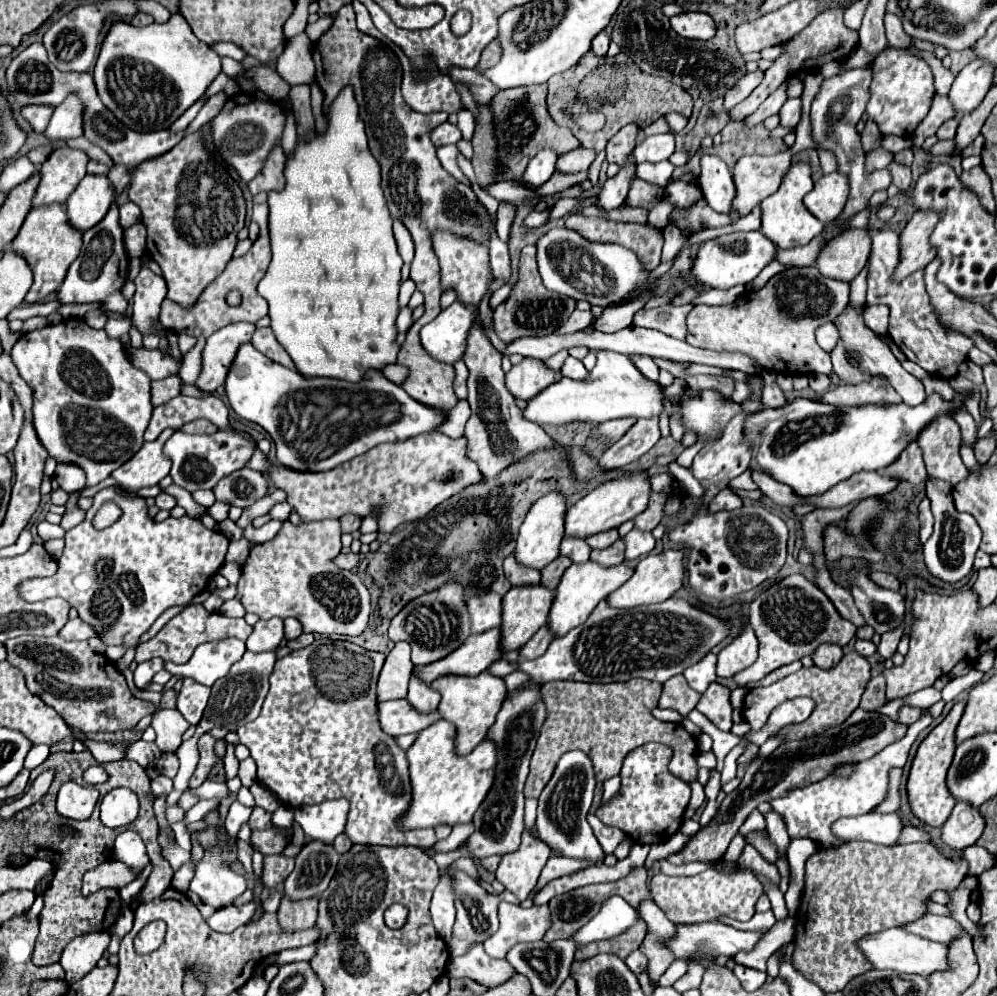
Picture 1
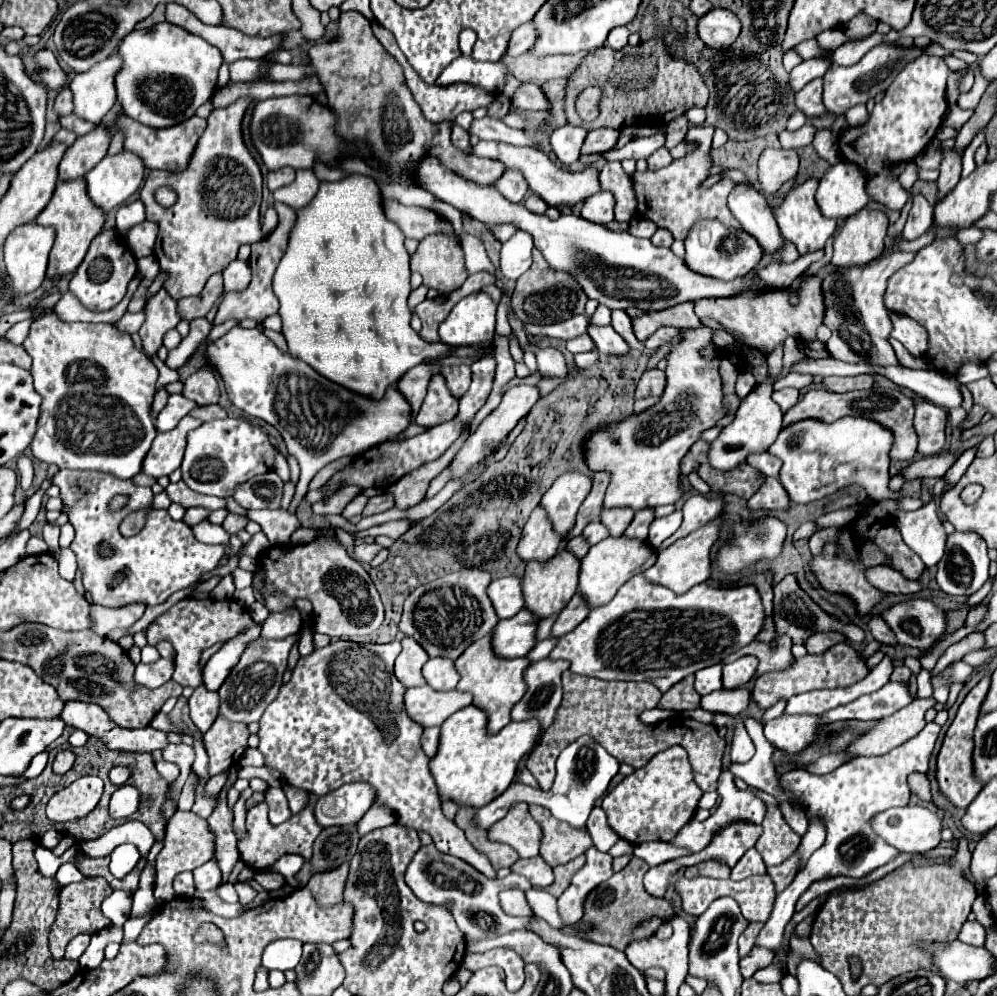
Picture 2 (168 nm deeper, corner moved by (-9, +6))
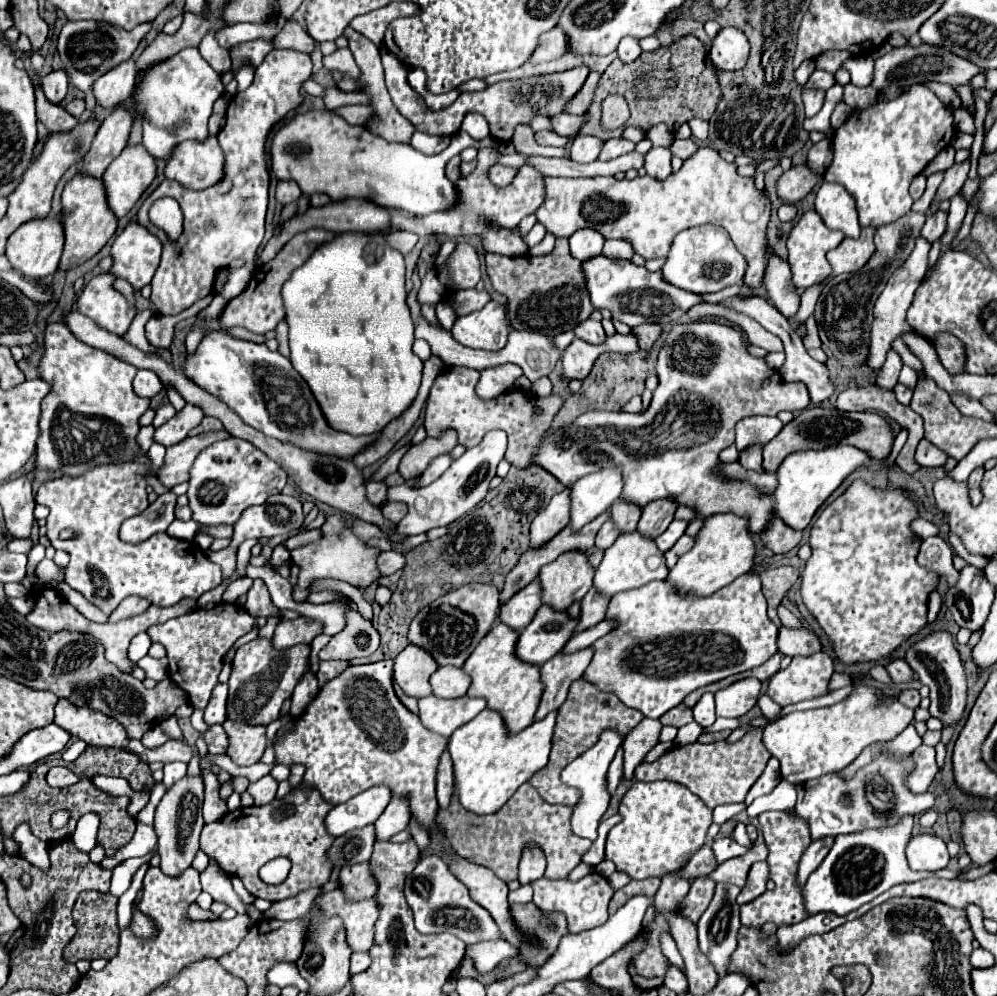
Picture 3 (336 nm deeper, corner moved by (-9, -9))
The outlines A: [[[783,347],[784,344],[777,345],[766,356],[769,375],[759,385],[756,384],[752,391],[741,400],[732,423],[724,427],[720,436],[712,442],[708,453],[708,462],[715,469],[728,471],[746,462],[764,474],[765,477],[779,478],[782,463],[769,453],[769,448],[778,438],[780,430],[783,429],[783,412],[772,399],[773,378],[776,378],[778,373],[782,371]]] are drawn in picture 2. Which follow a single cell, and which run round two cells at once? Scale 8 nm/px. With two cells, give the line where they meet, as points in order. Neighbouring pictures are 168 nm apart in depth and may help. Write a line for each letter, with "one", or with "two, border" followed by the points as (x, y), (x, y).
A: two, border (768, 450), (752, 452), (746, 458), (746, 461)

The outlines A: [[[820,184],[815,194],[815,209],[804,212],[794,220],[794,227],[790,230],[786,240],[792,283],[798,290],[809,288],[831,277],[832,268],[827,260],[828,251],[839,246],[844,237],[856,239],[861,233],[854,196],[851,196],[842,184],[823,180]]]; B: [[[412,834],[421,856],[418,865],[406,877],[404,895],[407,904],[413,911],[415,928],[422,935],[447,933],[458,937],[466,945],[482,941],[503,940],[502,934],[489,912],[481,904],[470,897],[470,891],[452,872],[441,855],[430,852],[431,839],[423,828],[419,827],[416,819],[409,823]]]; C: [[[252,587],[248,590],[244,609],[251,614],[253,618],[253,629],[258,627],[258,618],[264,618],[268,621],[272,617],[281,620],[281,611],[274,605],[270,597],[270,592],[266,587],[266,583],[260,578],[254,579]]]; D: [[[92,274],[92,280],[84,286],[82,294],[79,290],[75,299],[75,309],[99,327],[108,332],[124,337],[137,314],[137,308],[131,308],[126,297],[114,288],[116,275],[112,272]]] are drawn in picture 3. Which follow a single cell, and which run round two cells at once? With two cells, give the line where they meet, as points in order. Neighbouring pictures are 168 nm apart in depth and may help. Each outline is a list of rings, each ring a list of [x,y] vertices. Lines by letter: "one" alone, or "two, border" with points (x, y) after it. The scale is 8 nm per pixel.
A: two, border (815, 208), (822, 221), (830, 229), (839, 230), (845, 236)
B: one
C: one
D: one

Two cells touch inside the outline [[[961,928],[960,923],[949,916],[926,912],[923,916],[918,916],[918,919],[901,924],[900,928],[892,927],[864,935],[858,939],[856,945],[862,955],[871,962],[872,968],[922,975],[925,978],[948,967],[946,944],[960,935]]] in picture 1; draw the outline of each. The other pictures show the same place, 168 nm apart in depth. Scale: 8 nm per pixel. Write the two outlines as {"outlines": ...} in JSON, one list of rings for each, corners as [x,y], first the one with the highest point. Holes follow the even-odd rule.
{"outlines":[[[[928,912],[918,916],[918,919],[900,925],[900,930],[906,933],[943,944],[948,944],[952,939],[957,938],[961,928],[960,923],[949,916],[933,915]]],[[[898,927],[864,935],[863,938],[858,939],[856,945],[875,969],[922,975],[925,978],[935,971],[942,971],[948,967],[946,944],[906,933]]]]}

